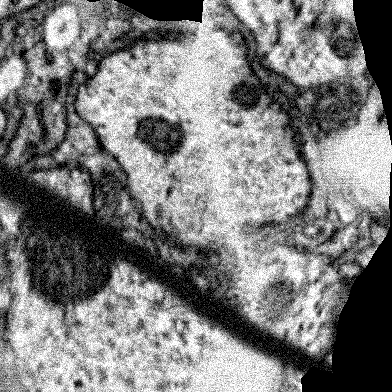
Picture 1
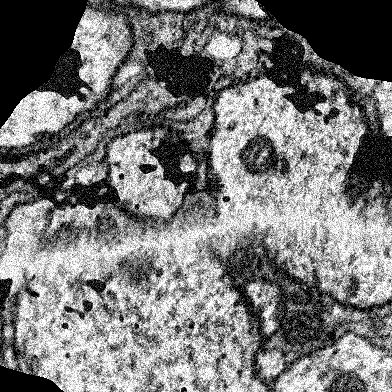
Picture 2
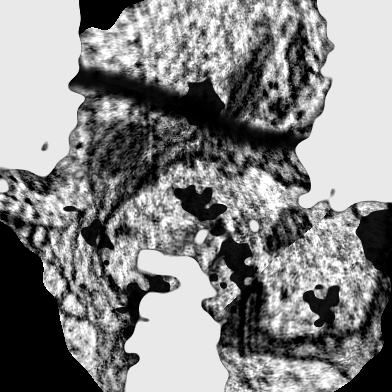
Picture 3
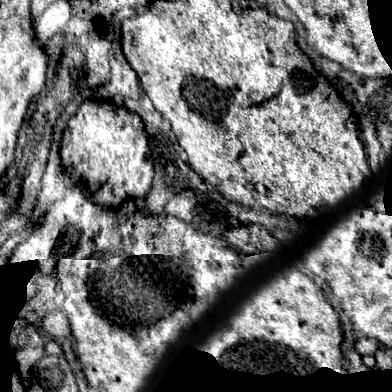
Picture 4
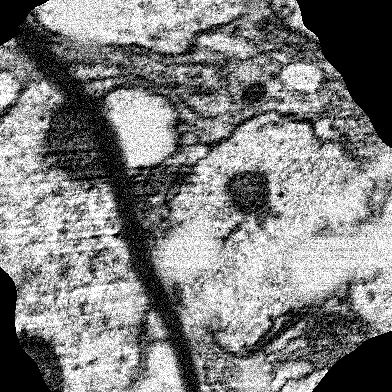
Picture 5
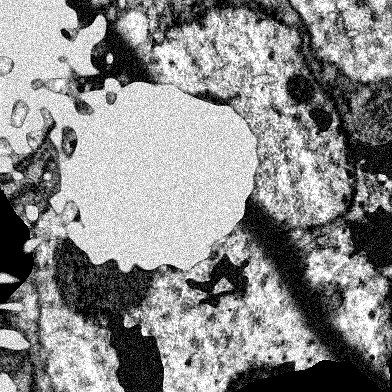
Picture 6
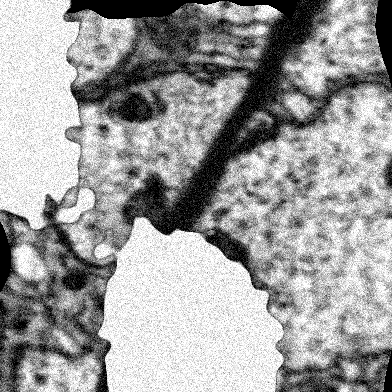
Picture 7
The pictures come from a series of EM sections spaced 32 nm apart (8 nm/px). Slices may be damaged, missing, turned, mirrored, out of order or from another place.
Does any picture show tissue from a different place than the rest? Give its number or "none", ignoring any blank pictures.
none

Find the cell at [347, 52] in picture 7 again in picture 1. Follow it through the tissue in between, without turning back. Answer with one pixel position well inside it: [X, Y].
[281, 327]

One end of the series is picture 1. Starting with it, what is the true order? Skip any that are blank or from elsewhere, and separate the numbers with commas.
1, 6, 4, 5, 7, 3, 2

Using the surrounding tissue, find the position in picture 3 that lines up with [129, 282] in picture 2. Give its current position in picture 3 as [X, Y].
[239, 76]

